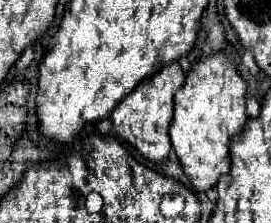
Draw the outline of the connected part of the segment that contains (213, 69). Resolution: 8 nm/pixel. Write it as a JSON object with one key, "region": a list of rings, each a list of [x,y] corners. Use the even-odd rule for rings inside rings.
{"region":[[[224,50],[200,58],[186,72],[182,88],[174,94],[174,116],[168,128],[176,156],[196,190],[214,188],[218,178],[230,172],[230,138],[244,128],[246,116],[246,82],[230,62]]]}

